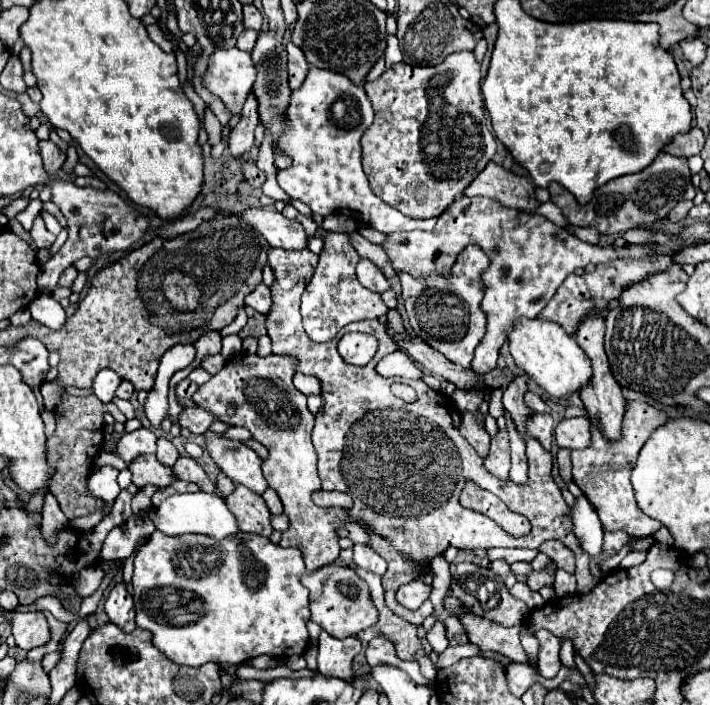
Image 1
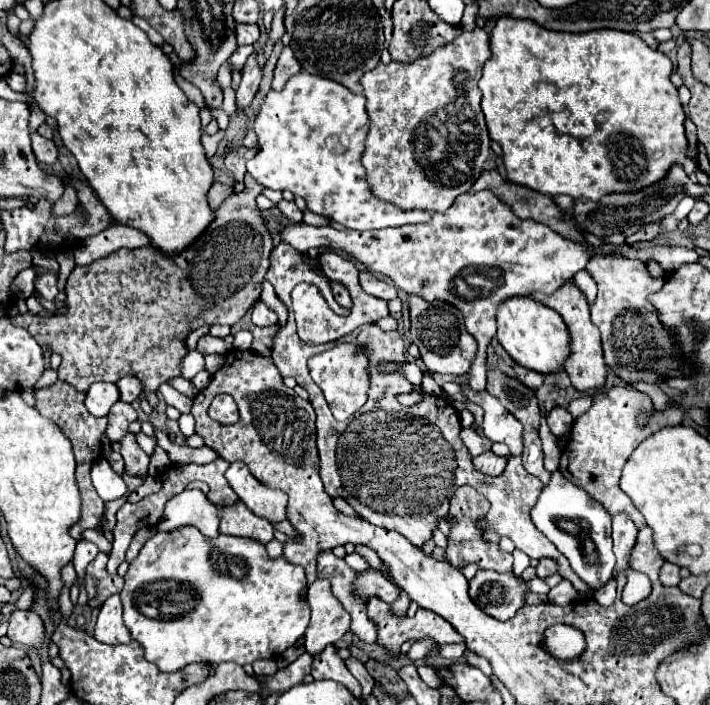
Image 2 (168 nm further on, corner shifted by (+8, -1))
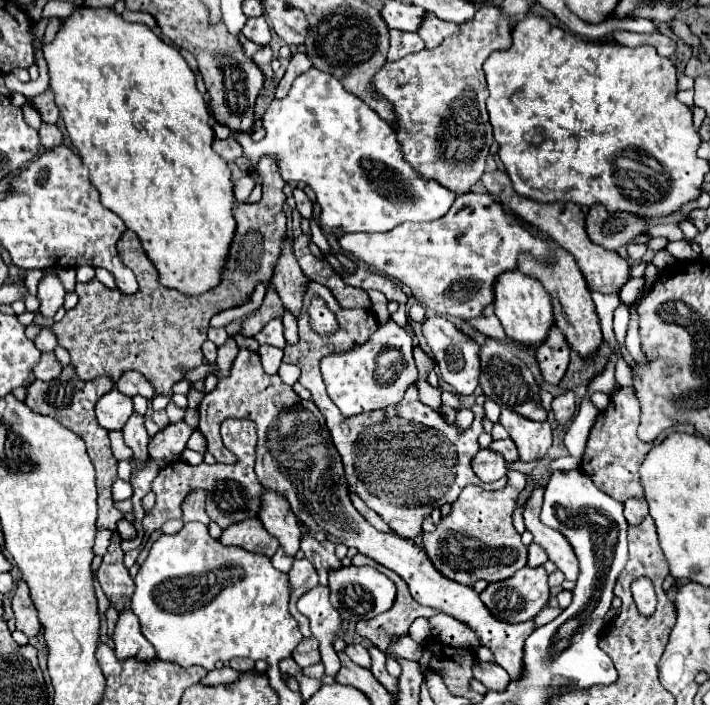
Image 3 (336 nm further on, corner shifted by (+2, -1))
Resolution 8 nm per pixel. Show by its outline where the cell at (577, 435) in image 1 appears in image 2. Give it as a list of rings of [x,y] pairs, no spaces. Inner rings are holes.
[[[554,407],[548,415],[548,427],[550,427],[552,435],[558,439],[562,439],[570,433],[572,421],[574,421],[574,417],[564,407]]]

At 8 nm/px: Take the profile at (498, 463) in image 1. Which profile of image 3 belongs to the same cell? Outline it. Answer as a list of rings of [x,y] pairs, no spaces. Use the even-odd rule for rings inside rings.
[[[490,449],[478,451],[478,455],[472,459],[472,469],[484,483],[498,481],[506,475],[504,457],[496,451],[490,451]]]

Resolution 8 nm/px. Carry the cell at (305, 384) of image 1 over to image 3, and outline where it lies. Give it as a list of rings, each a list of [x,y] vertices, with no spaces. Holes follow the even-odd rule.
[[[282,363],[278,374],[284,383],[293,386],[298,381],[301,370],[296,365]]]

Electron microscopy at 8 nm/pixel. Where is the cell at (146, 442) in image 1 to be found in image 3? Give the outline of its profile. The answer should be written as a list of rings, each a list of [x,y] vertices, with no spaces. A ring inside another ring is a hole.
[[[184,421],[168,425],[160,433],[156,433],[156,437],[150,441],[150,445],[148,445],[150,457],[164,461],[164,463],[172,463],[172,461],[180,459],[182,451],[186,449],[186,443],[194,431],[196,429],[186,425]]]

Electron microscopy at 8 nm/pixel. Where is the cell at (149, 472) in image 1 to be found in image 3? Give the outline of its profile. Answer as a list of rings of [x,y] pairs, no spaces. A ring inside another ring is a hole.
[[[132,413],[122,433],[124,433],[126,445],[134,451],[134,459],[148,459],[148,433],[144,427],[144,417],[138,413]]]

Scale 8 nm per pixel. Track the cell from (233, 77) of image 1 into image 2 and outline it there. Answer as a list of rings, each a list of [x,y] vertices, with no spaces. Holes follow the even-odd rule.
[[[252,45],[238,47],[238,49],[230,55],[230,59],[226,61],[226,63],[230,65],[230,71],[242,71],[242,67],[244,67],[246,59],[252,55],[252,51],[254,51],[254,47],[252,47]]]

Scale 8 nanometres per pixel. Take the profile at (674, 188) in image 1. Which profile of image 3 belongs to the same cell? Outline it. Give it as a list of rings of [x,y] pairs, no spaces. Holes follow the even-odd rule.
[[[596,205],[588,211],[586,233],[592,243],[616,251],[628,245],[648,223],[628,213],[606,213],[604,207]]]

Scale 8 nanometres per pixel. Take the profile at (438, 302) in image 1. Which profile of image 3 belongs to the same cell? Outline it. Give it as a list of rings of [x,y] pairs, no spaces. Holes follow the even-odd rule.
[[[428,317],[422,323],[422,335],[426,337],[428,345],[432,347],[432,353],[436,357],[436,365],[440,371],[440,377],[452,387],[456,395],[472,395],[474,389],[478,387],[478,377],[480,377],[480,345],[466,335],[462,335],[454,323],[450,323],[444,317]]]

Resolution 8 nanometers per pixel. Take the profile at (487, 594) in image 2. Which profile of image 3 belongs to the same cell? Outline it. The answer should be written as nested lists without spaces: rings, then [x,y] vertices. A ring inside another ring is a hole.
[[[522,567],[512,579],[504,579],[504,583],[490,583],[484,593],[480,593],[482,603],[488,607],[488,611],[506,623],[522,623],[532,619],[536,613],[540,613],[550,599],[550,587],[548,587],[548,573],[540,567]]]

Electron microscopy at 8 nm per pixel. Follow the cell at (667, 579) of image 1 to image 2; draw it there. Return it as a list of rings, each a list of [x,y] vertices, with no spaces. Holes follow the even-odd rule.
[[[664,563],[662,569],[660,569],[660,583],[666,585],[666,587],[672,587],[672,585],[678,585],[682,581],[680,577],[680,567],[676,567],[674,563]]]

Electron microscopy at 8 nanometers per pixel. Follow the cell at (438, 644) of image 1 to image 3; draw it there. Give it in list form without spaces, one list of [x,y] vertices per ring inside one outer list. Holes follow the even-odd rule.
[[[408,635],[398,637],[396,643],[392,643],[386,651],[388,657],[396,657],[396,659],[408,659],[408,661],[420,661],[422,657],[422,645],[418,645],[416,641],[412,641]]]

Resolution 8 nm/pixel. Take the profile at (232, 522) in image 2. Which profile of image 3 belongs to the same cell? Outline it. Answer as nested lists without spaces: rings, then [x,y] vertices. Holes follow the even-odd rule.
[[[260,519],[234,523],[232,527],[224,529],[220,543],[224,543],[226,547],[242,547],[252,553],[262,553],[266,557],[272,557],[278,549],[276,539],[272,539],[268,531],[264,531],[264,525],[260,523]]]

